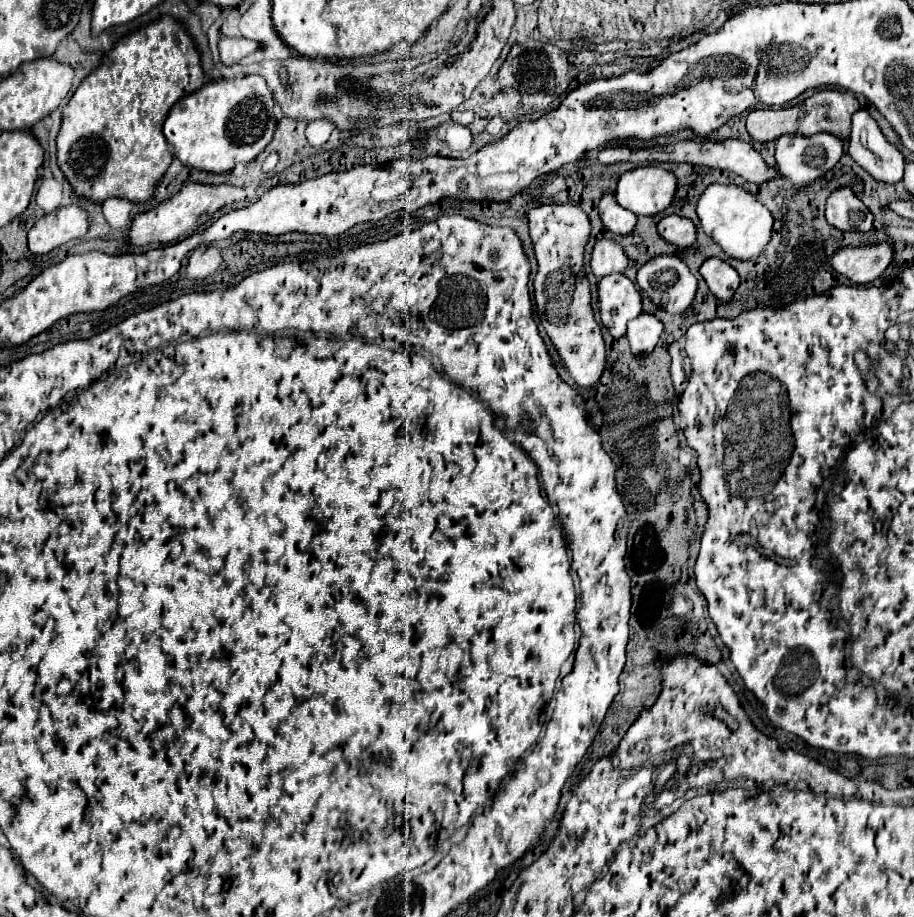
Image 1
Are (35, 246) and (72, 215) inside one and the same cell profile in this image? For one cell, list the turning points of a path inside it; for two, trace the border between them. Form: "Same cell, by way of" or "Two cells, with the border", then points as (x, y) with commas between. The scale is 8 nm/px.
Same cell, by way of (57, 236)

